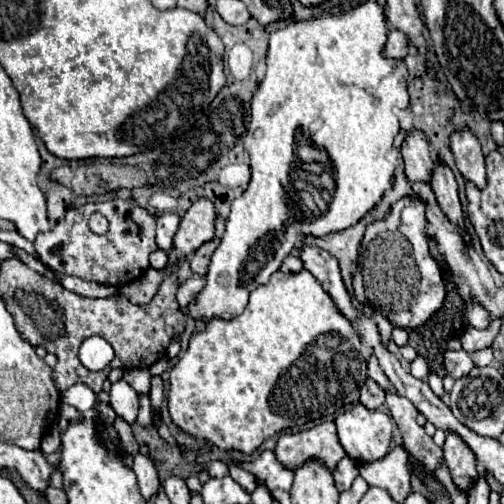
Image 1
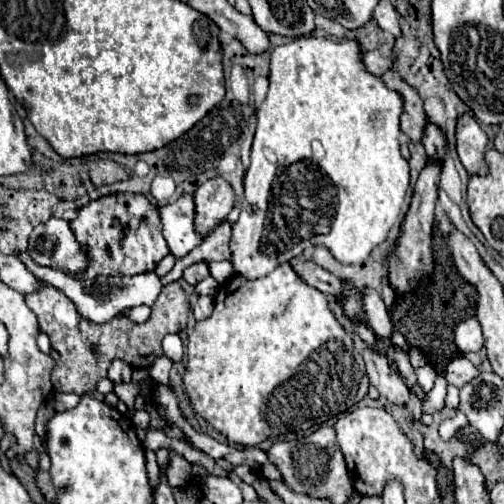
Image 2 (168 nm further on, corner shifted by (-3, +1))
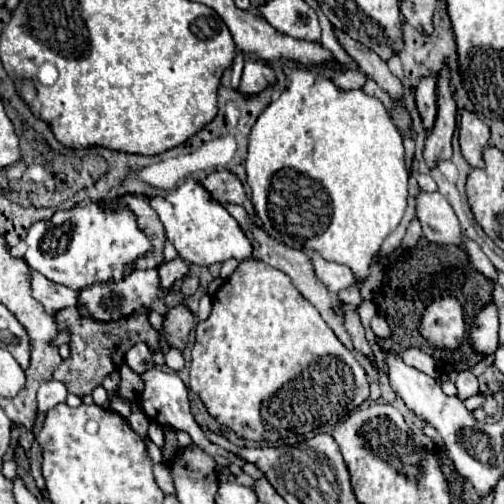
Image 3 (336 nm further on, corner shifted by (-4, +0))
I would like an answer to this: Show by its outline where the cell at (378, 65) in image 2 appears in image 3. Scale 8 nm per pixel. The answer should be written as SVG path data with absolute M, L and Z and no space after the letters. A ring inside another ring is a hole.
M346 70L342 74L336 74L332 78L332 82L340 88L340 90L356 90L362 88L366 84L366 76L358 70Z

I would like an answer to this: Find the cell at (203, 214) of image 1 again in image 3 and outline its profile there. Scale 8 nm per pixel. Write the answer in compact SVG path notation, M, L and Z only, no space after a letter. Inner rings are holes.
M230 170L212 172L206 178L204 188L212 194L212 198L216 198L218 202L224 202L224 204L230 204L230 202L244 204L244 200L246 200L246 192L244 192L242 182Z

